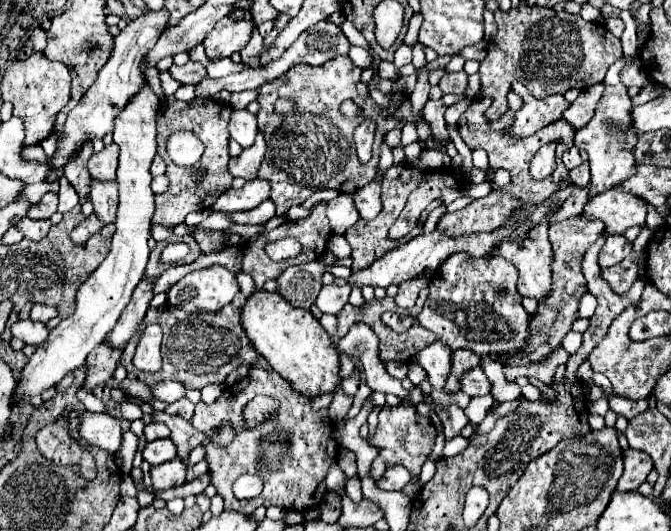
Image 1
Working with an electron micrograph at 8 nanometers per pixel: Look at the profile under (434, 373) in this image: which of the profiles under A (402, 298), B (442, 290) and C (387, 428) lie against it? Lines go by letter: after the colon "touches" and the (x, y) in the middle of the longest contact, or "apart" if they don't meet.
A: apart
B: touches (447, 345)
C: apart

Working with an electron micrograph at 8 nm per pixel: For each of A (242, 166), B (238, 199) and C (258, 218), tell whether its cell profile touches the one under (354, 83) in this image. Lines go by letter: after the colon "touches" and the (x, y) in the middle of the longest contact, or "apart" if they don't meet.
A: touches (264, 152)
B: touches (264, 180)
C: touches (274, 205)

